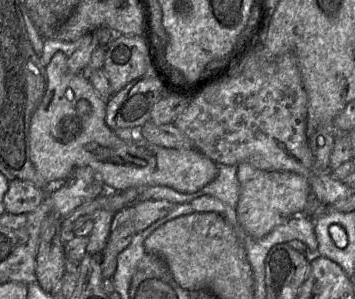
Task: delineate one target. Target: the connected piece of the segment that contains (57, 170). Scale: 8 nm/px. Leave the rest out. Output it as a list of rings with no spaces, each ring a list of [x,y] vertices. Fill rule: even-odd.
[[[58,51],[46,69],[46,91],[34,111],[29,126],[29,155],[37,173],[48,183],[46,191],[52,190],[67,180],[74,169],[80,166],[91,167],[102,180],[105,190],[122,191],[130,187],[167,186],[179,192],[193,193],[210,183],[218,174],[217,163],[203,155],[197,149],[174,149],[160,147],[142,138],[125,141],[120,139],[106,123],[107,101],[104,100],[89,79],[82,73],[72,73],[67,65],[68,57]],[[85,99],[91,104],[91,113],[81,115],[77,111],[77,102]]]

